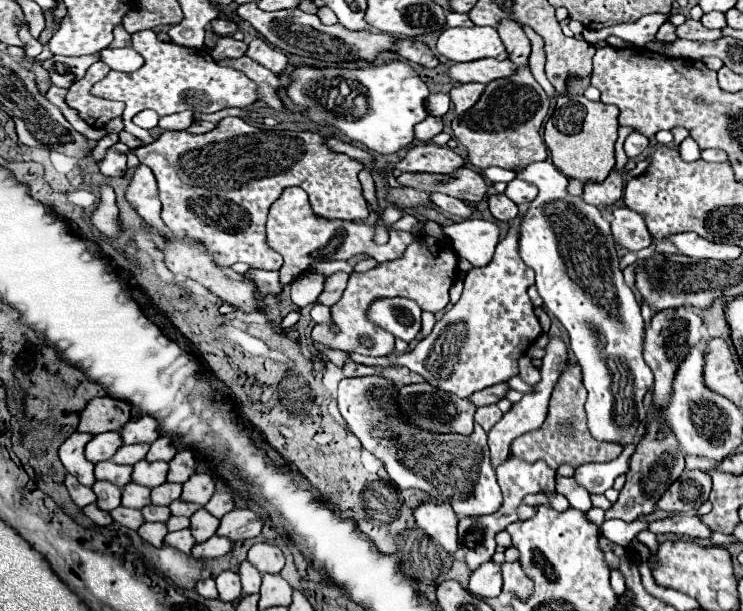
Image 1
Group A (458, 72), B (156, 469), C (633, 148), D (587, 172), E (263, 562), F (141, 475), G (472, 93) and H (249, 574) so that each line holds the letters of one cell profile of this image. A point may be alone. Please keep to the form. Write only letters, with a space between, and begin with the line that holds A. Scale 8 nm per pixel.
A
B F
C
D
E
G
H

